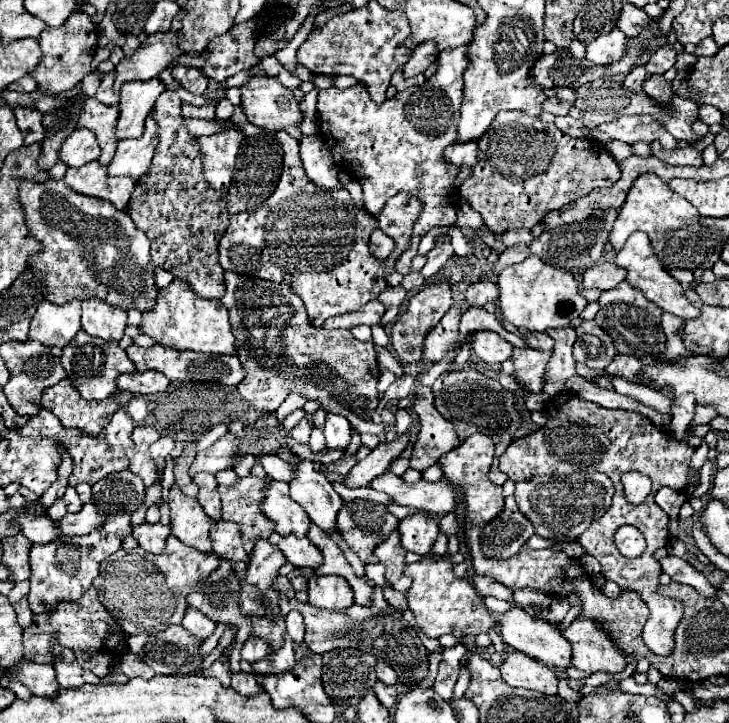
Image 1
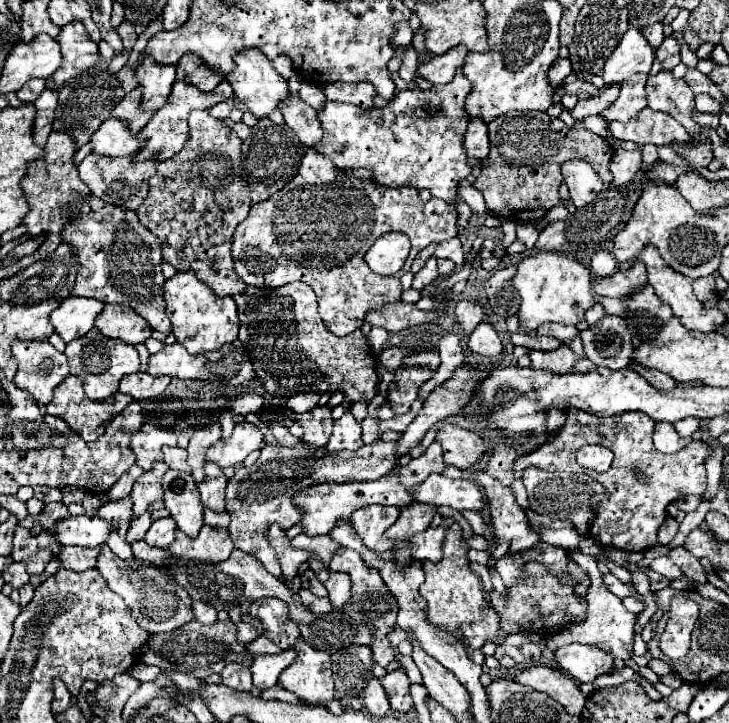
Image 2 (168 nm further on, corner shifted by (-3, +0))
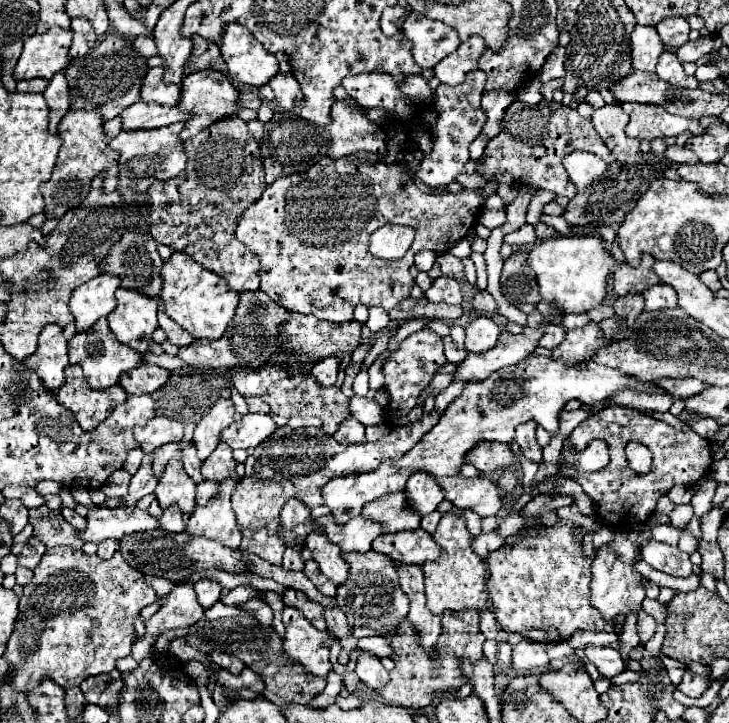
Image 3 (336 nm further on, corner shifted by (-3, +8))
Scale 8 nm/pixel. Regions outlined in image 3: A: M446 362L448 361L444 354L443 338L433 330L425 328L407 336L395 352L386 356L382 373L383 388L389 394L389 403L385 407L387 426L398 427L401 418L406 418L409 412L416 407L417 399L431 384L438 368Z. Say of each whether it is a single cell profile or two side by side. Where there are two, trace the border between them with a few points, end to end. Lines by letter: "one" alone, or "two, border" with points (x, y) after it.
A: one

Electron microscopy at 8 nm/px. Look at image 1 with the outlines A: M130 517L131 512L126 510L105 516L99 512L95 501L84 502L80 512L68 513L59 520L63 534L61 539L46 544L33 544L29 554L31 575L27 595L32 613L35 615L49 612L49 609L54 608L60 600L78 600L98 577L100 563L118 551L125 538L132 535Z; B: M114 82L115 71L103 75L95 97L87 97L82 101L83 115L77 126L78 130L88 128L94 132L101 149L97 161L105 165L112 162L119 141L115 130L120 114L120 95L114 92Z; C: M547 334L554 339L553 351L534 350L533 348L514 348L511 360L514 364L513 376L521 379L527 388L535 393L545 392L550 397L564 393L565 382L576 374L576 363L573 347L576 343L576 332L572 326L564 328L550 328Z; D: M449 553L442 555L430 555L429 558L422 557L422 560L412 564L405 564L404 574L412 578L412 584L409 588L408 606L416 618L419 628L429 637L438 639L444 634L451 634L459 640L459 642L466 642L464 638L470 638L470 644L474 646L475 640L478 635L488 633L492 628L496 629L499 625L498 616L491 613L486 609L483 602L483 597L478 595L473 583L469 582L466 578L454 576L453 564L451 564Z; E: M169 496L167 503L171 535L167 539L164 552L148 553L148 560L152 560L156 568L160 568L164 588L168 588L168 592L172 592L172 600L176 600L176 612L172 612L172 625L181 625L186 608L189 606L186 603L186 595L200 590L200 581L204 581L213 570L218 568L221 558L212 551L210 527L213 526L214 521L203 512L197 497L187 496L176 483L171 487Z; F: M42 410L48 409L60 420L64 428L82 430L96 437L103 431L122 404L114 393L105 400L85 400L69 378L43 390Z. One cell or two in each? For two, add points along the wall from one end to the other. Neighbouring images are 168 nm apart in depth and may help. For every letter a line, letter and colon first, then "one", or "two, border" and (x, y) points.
A: two, border (107, 516), (101, 526), (89, 533), (63, 535)
B: two, border (95, 96), (101, 103), (118, 105)
C: two, border (553, 351), (546, 364), (546, 381), (542, 387), (543, 391)
D: one
E: two, border (171, 535), (175, 535), (192, 547), (202, 551), (211, 551)
F: one

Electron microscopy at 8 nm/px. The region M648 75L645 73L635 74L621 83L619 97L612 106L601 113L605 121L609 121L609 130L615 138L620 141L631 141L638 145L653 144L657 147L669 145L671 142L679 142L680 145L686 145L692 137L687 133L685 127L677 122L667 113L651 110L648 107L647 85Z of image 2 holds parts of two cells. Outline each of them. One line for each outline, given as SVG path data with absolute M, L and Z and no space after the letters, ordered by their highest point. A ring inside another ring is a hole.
M638 73L624 80L616 102L601 113L604 120L628 121L648 107L647 79L647 74Z
M645 107L628 121L609 121L609 130L620 141L631 141L638 145L653 144L657 147L679 142L686 145L692 137L685 127L667 113Z

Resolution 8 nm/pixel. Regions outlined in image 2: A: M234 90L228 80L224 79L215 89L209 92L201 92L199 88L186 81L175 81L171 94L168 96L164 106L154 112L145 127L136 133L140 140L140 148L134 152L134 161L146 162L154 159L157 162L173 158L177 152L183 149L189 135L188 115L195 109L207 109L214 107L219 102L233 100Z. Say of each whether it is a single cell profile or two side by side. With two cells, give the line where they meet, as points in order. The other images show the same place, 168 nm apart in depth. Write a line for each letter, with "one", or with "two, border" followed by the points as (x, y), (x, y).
A: one

